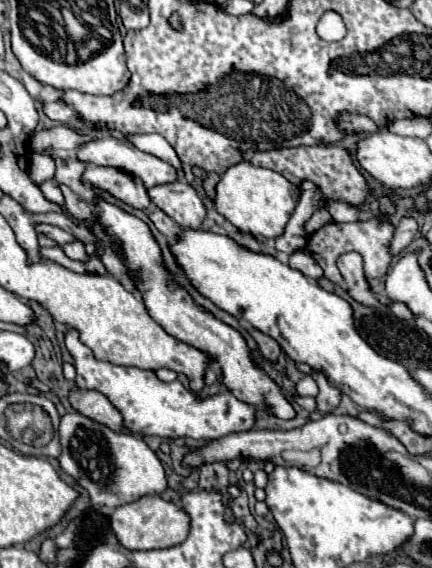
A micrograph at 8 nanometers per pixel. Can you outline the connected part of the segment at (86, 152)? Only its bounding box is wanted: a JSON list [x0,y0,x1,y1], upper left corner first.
[78,136,178,188]

